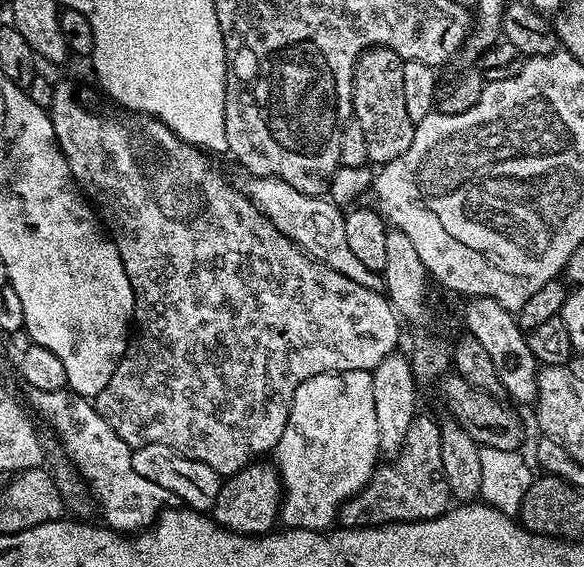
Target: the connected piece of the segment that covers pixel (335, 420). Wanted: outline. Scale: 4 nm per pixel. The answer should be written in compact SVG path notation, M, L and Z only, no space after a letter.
M327 371L302 381L274 458L282 488L279 522L285 528L329 530L337 522L341 505L372 479L381 458L371 371Z

